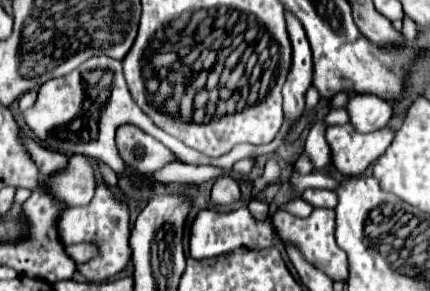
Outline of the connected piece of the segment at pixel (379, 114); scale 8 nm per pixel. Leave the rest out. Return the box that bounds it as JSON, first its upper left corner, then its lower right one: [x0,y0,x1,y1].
[345,94,393,132]

